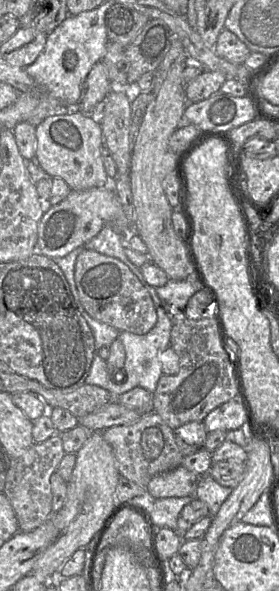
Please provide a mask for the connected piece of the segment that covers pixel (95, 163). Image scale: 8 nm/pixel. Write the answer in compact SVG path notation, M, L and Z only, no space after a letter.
M80 110L50 115L36 125L36 163L50 177L61 178L72 190L111 187L103 163L102 128L97 118Z

